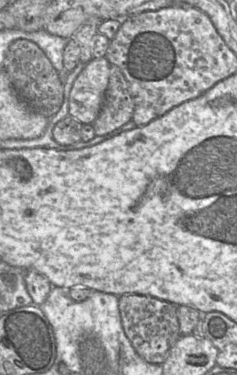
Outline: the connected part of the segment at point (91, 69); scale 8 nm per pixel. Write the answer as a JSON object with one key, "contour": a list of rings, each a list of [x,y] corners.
{"contour":[[[105,58],[92,59],[74,81],[69,96],[69,115],[82,124],[93,124],[99,115],[109,83],[110,62]]]}

